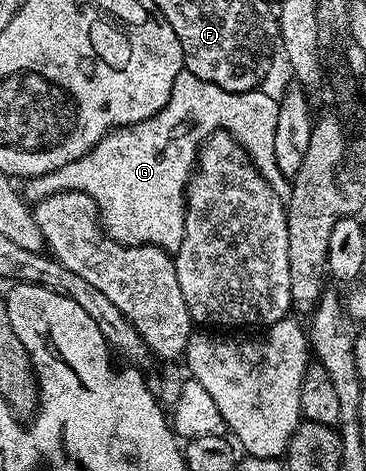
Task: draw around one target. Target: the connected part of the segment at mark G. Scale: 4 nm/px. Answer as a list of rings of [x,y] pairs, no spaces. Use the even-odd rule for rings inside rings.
[[[186,70],[182,71],[172,86],[166,106],[154,113],[149,120],[115,129],[103,136],[86,154],[82,154],[82,158],[50,174],[31,177],[25,183],[28,185],[23,185],[23,195],[35,202],[44,200],[55,192],[84,192],[96,203],[100,226],[111,240],[120,244],[153,244],[174,254],[180,248],[184,233],[184,193],[188,177],[194,171],[194,161],[201,144],[213,132],[223,129],[232,133],[232,137],[240,141],[241,146],[248,151],[253,164],[268,179],[268,183],[277,190],[285,187],[286,178],[274,162],[274,125],[278,123],[280,105],[275,95],[272,97],[264,91],[227,92],[210,82],[202,82],[202,78]]]

